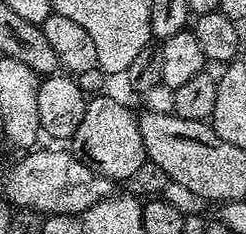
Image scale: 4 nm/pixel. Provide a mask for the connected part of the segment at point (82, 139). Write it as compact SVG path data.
M97 96L94 100L92 97L86 103L83 122L79 122L79 130L75 130L71 141L71 151L83 166L114 182L132 181L135 170L147 159L135 112L113 96Z

